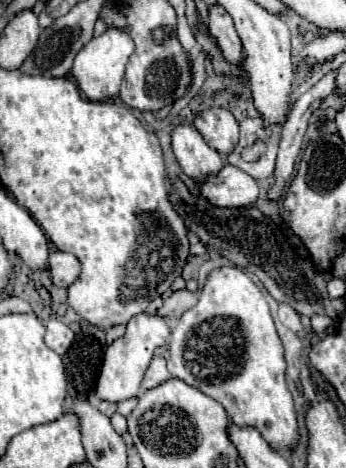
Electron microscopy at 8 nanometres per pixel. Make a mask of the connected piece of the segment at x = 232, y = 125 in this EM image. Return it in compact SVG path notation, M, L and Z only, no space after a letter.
M211 107L207 111L201 111L195 117L195 129L213 149L219 151L221 157L227 157L239 141L239 123L233 113L223 107Z

